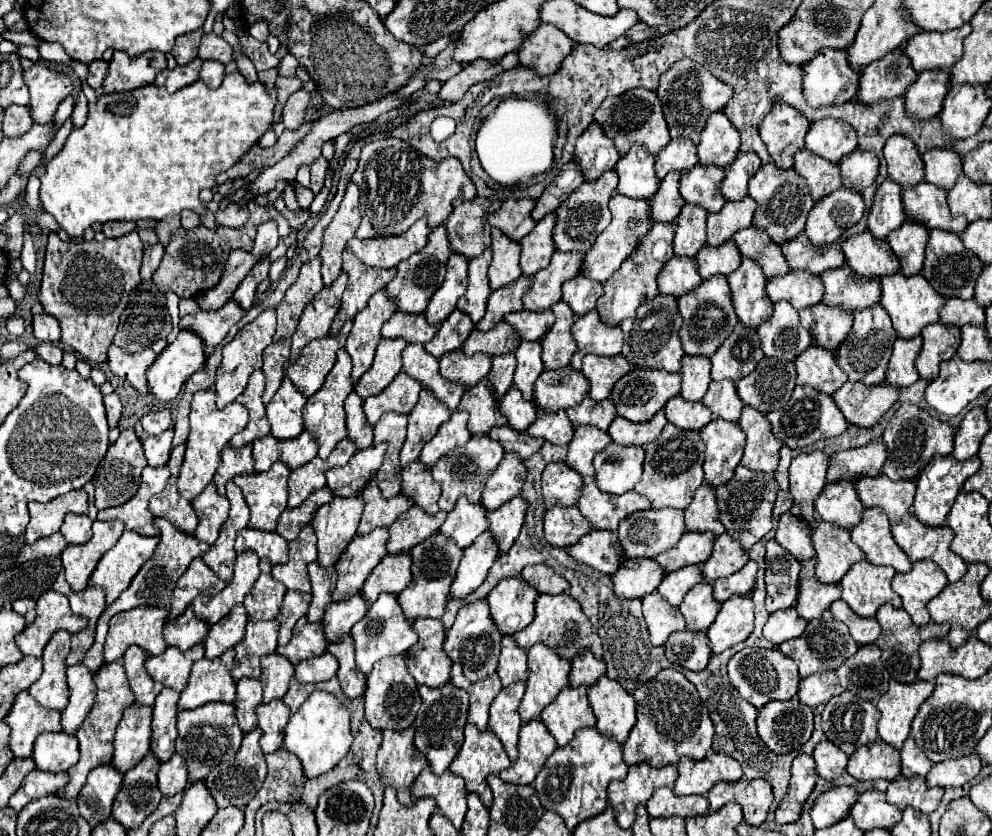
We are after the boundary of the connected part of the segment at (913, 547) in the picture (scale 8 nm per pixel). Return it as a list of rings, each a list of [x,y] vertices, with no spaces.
[[[910,511],[900,523],[892,525],[892,535],[900,545],[900,549],[912,561],[920,561],[920,559],[934,561],[946,573],[950,583],[960,581],[968,569],[968,565],[950,551],[954,531],[948,525],[926,527]]]

